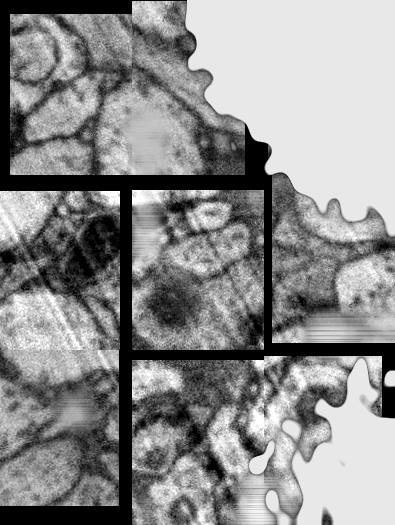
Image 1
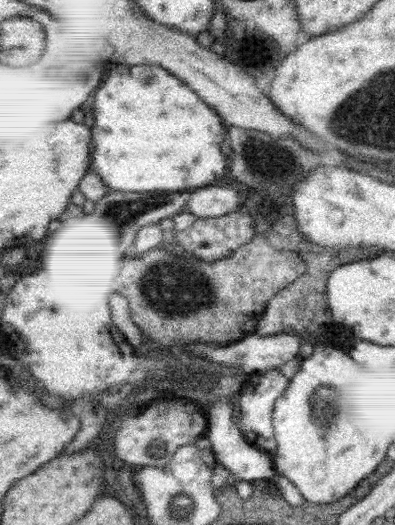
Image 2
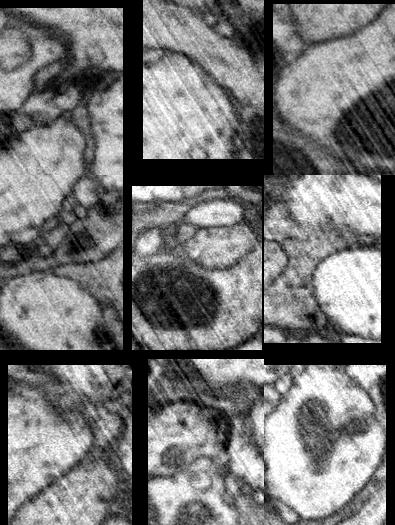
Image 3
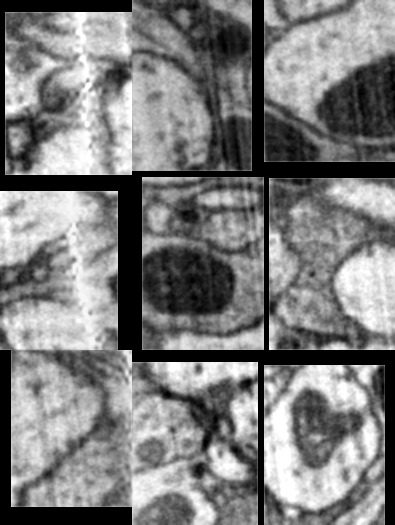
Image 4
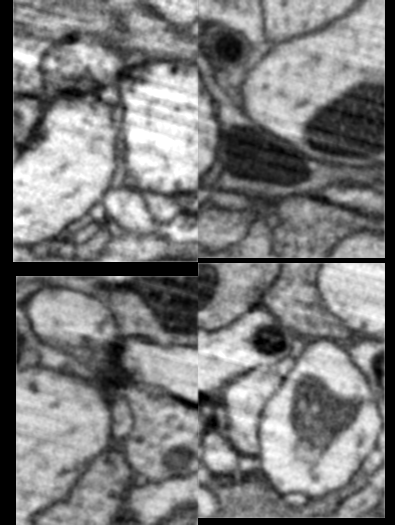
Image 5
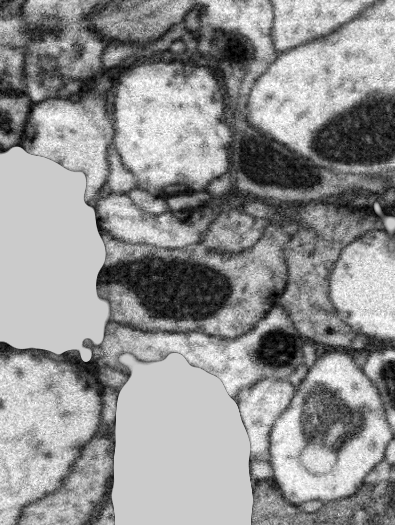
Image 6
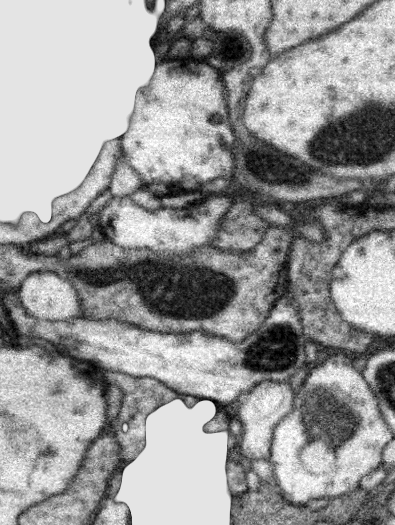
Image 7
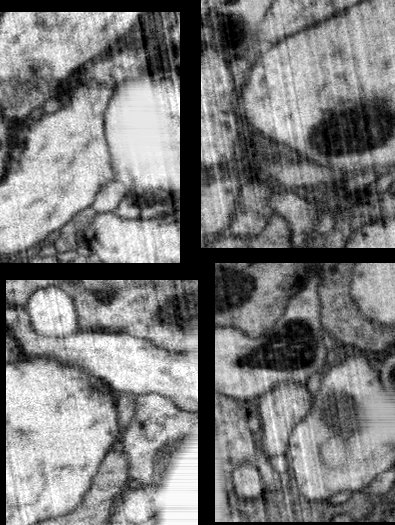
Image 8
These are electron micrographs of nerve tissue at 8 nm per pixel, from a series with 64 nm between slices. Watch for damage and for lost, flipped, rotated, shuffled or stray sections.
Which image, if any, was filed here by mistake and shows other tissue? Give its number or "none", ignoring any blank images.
none

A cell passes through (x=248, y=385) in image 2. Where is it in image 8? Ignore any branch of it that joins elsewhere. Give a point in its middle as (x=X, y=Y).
(x=279, y=411)

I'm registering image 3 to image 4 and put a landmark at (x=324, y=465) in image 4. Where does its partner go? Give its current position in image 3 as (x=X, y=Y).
(x=326, y=473)

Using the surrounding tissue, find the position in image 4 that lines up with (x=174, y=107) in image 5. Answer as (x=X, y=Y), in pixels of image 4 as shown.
(x=149, y=95)

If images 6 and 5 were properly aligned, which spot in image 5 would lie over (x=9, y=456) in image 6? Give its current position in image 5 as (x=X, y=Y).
(x=24, y=469)

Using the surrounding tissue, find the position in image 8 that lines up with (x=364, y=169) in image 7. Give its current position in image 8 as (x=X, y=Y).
(x=367, y=154)

